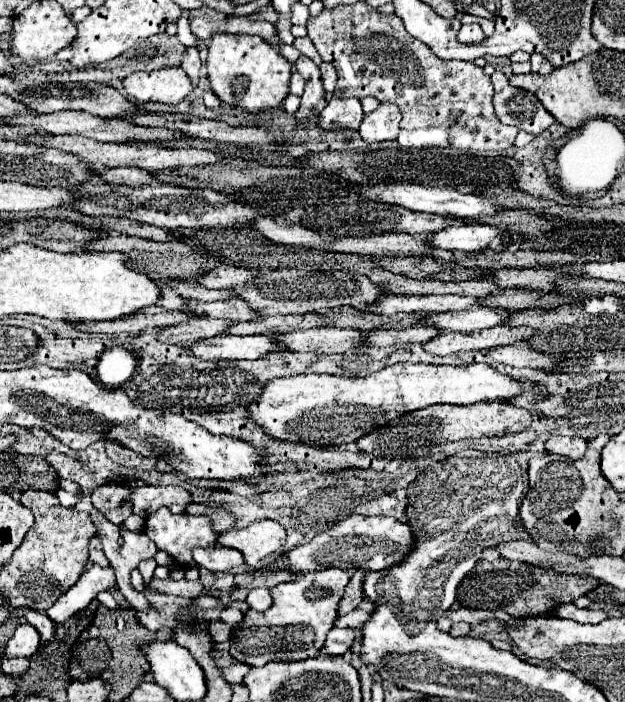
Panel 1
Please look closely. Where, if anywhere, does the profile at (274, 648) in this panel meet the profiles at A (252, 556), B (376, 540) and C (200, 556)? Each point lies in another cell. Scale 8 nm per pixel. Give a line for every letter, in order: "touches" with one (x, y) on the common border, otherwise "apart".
A: apart
B: touches (325, 568)
C: apart

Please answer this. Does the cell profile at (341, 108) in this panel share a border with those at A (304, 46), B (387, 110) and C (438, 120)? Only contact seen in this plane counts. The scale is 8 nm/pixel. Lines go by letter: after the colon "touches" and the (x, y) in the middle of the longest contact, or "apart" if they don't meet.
A: apart
B: touches (361, 120)
C: touches (348, 97)

